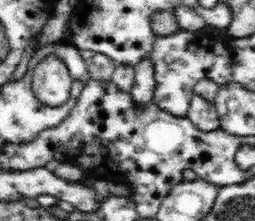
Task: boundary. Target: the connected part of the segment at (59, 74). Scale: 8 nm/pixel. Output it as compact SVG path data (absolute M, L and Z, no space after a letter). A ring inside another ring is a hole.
M47 56L31 74L32 91L41 103L49 107L61 107L70 98L70 79L63 60Z

